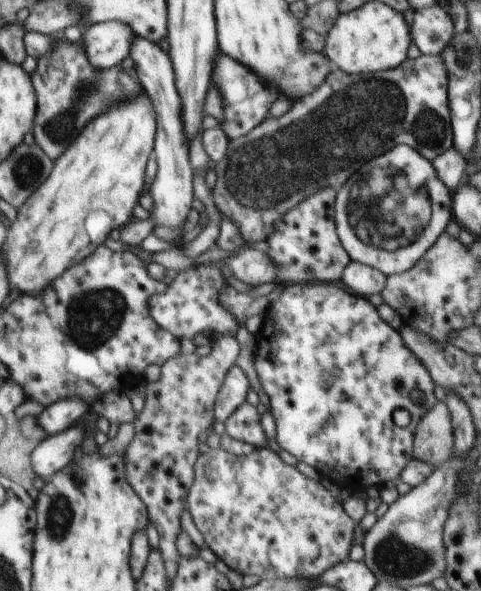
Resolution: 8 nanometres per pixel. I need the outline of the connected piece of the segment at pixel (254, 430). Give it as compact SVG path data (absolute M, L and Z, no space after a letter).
M245 400L224 422L226 433L239 442L247 442L255 448L271 449L278 453L282 448L276 438L269 440L261 427L261 415L257 413L256 406Z

